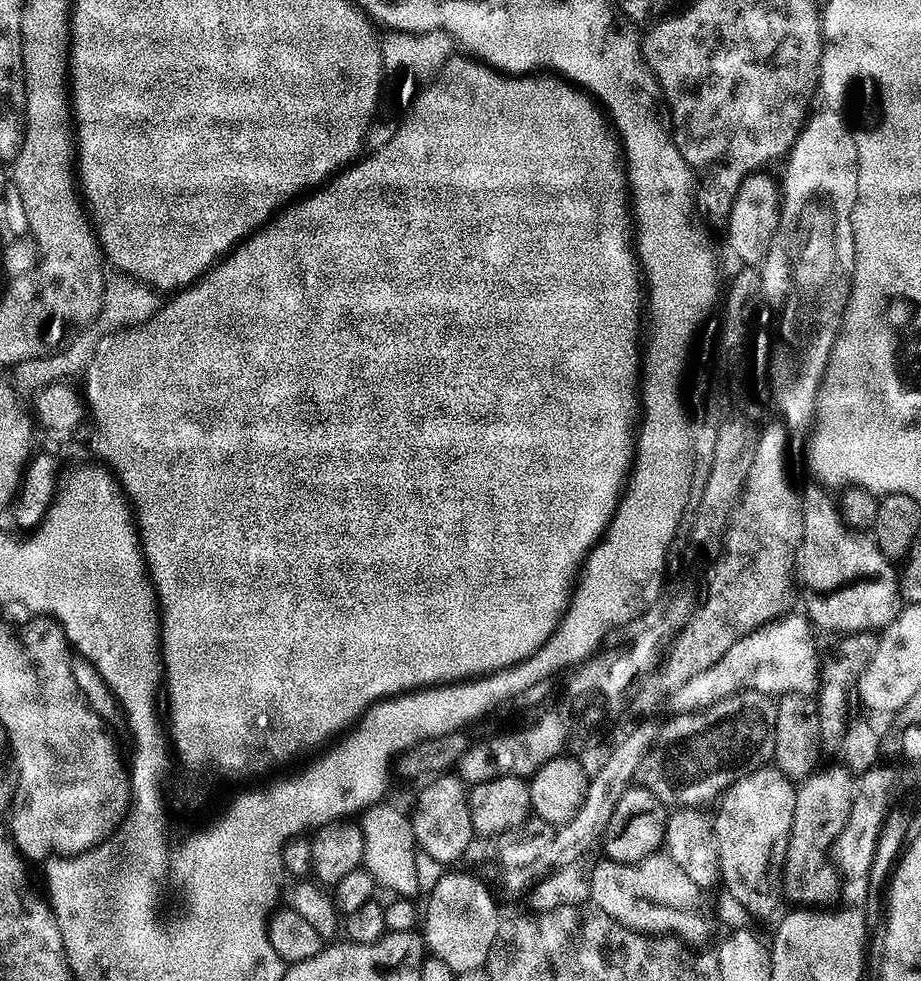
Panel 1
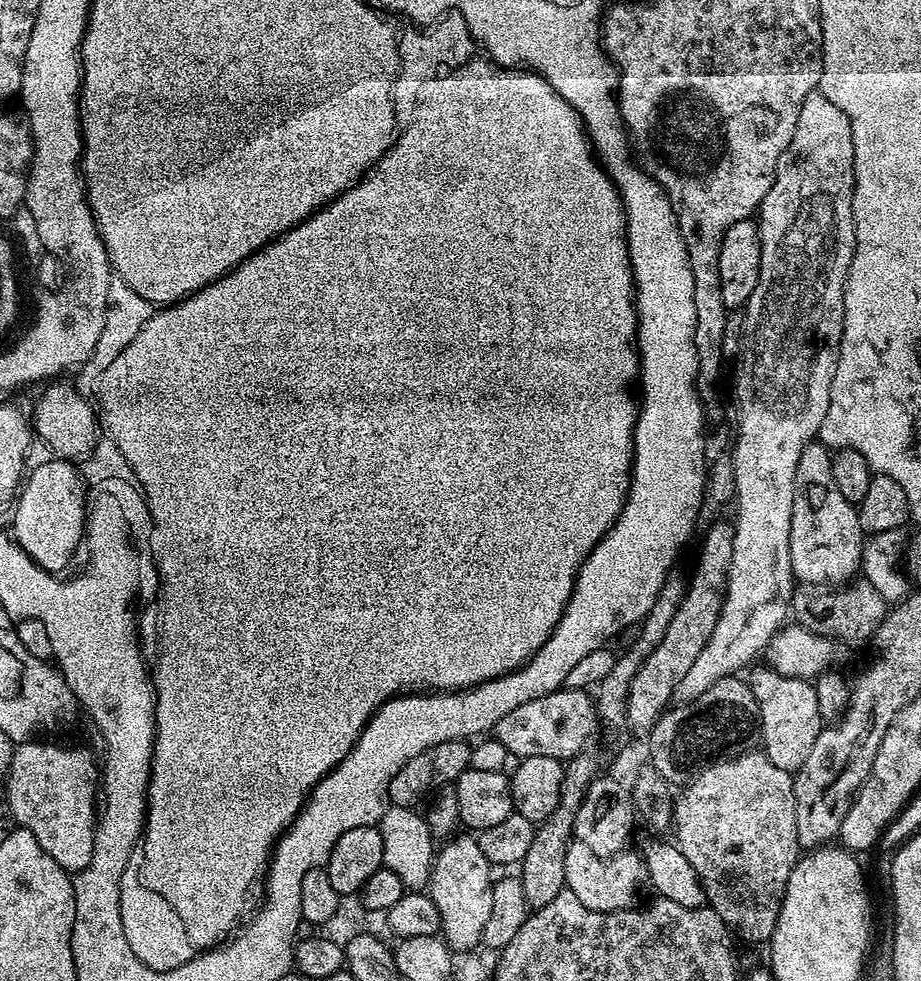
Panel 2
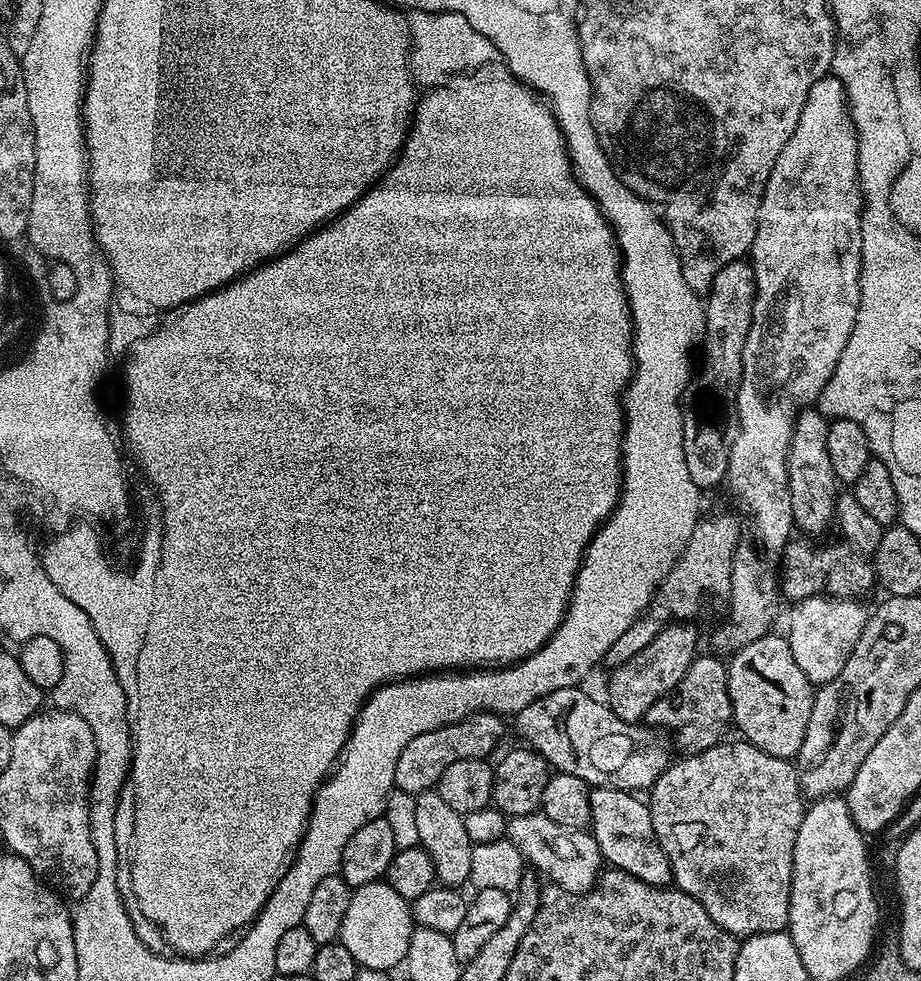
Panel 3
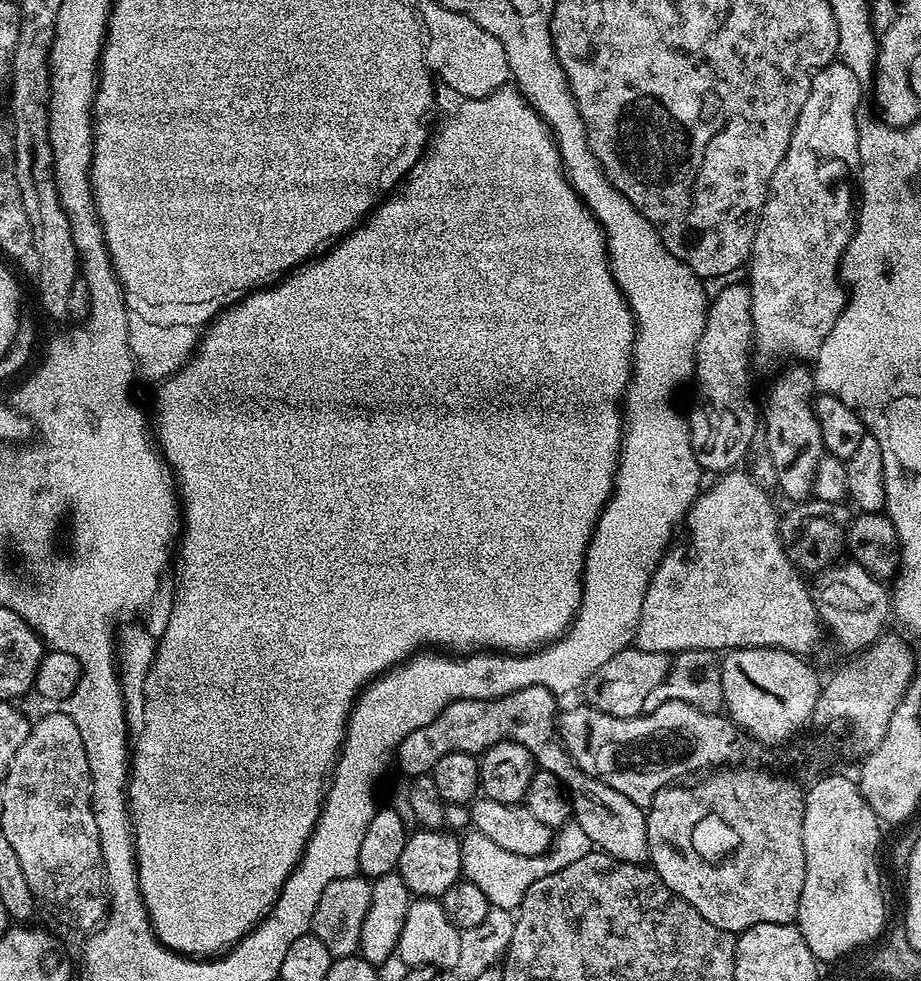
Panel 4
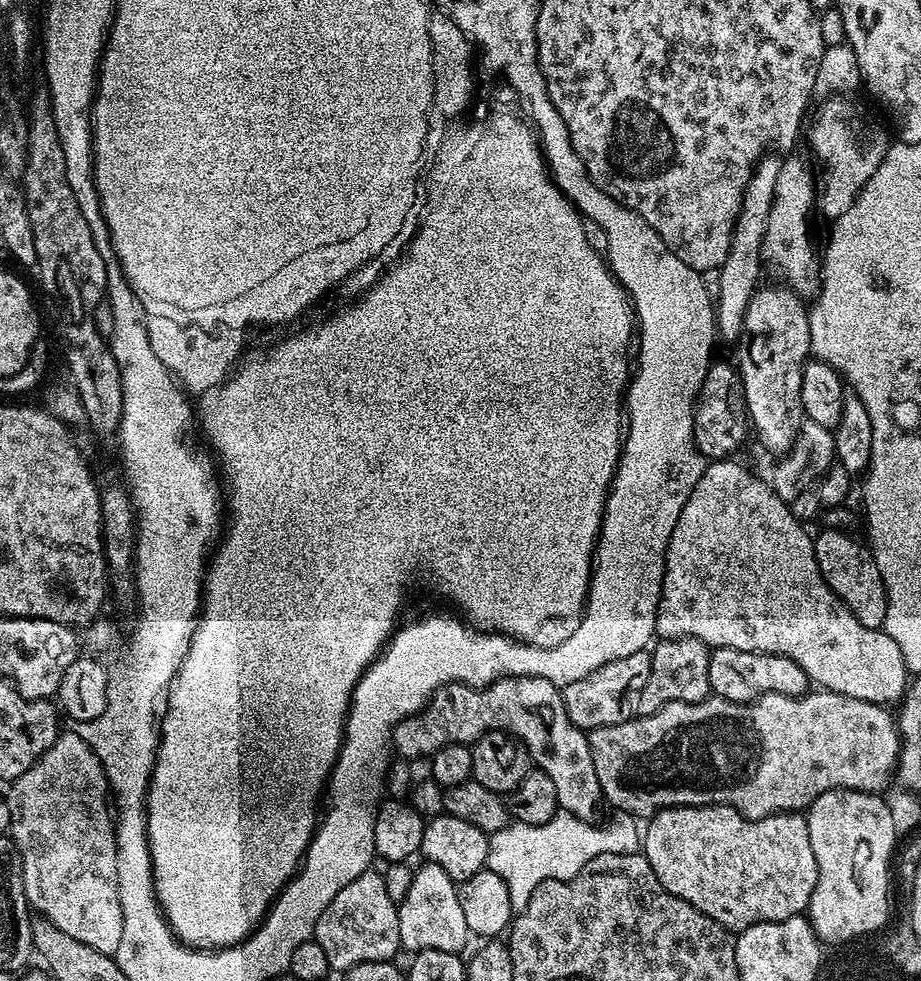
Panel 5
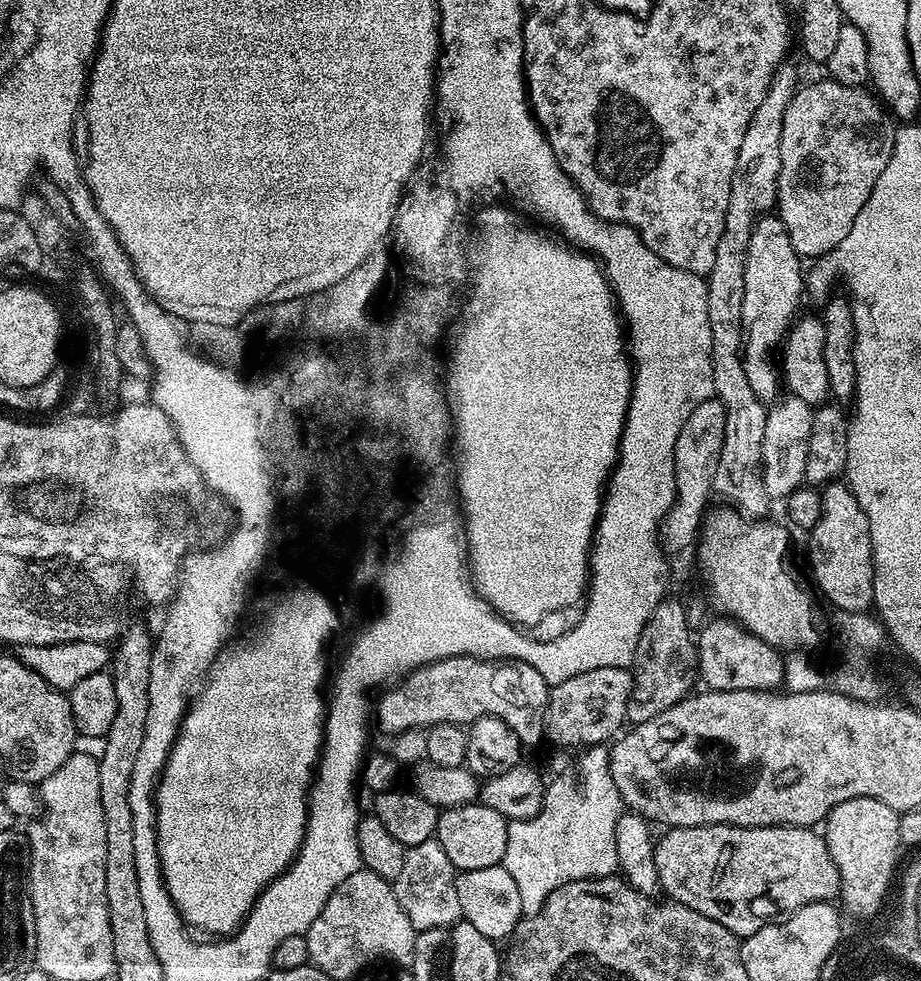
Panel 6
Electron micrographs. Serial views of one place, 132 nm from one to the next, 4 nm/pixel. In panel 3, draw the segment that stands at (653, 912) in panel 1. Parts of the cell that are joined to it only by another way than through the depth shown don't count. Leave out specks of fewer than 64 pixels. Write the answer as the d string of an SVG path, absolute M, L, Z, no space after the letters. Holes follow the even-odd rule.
M537 810L530 816L514 816L507 821L507 839L524 855L525 861L536 868L541 868L551 883L577 894L588 892L600 879L605 858L600 853L598 842L591 831L570 826L558 826L550 822L543 811Z

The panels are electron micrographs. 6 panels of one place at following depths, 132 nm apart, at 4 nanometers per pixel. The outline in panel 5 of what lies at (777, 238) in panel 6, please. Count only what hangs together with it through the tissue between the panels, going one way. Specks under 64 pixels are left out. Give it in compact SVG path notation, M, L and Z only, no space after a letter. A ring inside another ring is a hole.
M787 286L764 287L757 287L753 292L744 315L744 331L738 341L738 348L741 348L738 375L744 385L744 406L748 410L751 431L766 451L773 452L773 457L779 458L792 449L792 443L796 440L798 420L792 415L798 412L804 366L810 359L812 343L808 308L800 302L801 297Z

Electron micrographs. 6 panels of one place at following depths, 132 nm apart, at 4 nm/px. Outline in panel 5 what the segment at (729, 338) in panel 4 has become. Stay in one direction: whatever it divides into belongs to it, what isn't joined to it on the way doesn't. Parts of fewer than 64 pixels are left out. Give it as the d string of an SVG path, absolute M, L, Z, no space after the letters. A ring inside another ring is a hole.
M709 363L708 373L700 384L692 409L693 440L696 448L709 461L723 460L736 454L740 443L750 436L748 410L744 406L744 385L737 369L728 364Z

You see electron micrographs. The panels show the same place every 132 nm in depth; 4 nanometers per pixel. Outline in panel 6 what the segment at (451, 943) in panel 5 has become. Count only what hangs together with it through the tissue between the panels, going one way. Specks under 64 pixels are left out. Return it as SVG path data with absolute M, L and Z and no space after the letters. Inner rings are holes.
M435 838L407 849L406 862L402 862L402 874L398 874L394 887L402 910L406 910L406 918L410 918L417 932L445 928L461 919L455 885L457 873L450 858L446 858L446 850L442 850Z

